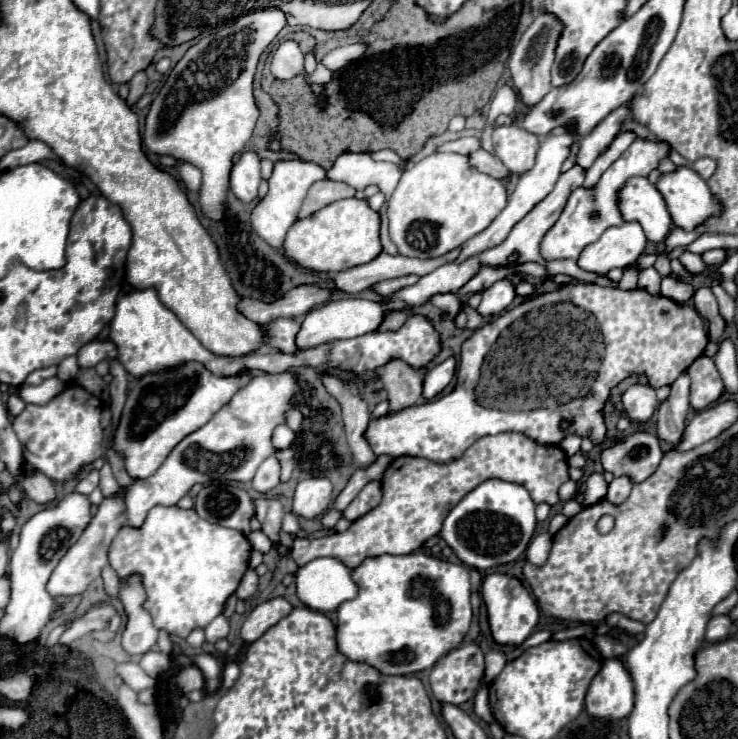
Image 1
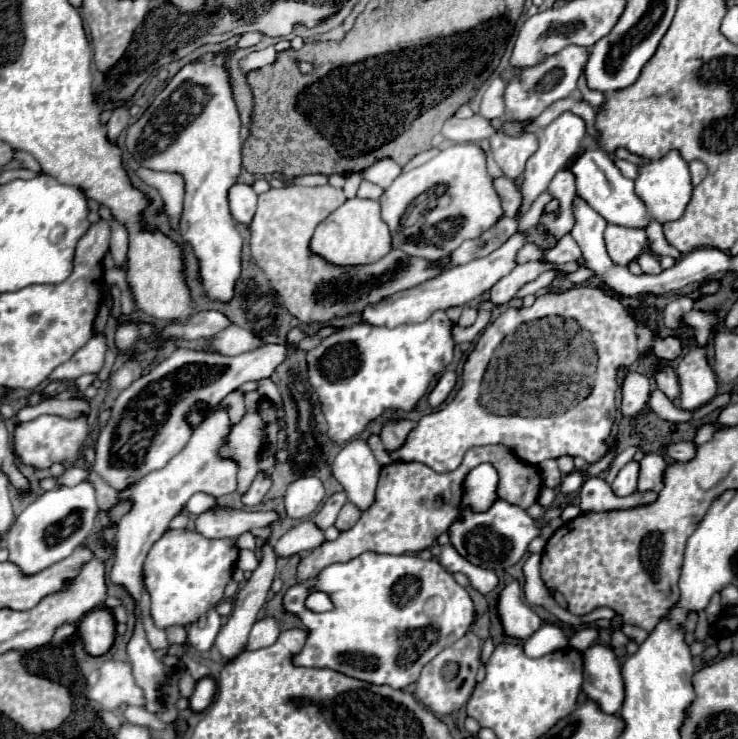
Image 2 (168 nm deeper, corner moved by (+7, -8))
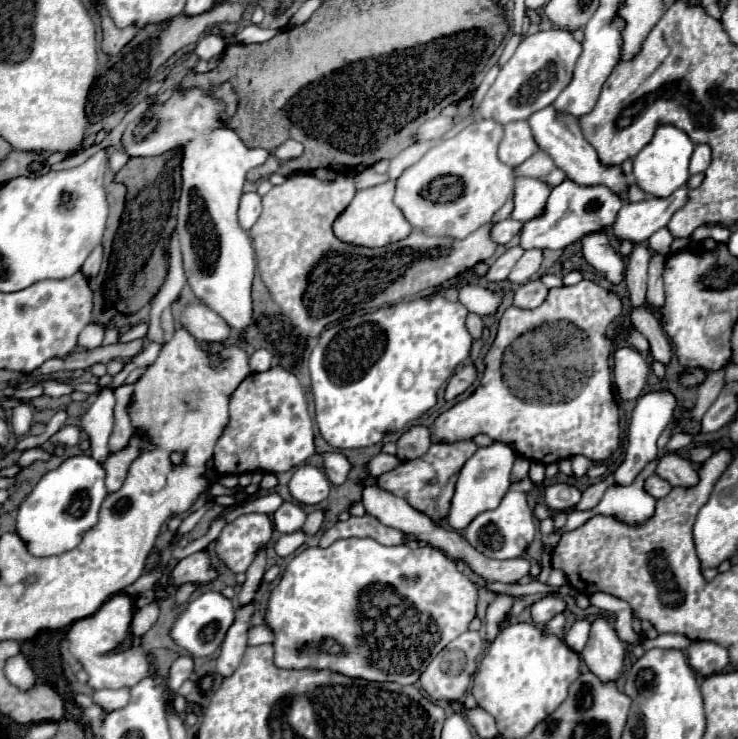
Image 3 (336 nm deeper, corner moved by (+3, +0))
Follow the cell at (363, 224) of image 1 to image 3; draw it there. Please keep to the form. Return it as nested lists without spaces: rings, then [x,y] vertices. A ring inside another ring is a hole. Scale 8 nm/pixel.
[[[393,180],[379,184],[379,186],[373,186],[373,188],[359,190],[355,194],[355,198],[351,200],[349,208],[335,220],[333,230],[335,230],[337,238],[343,242],[349,242],[349,244],[369,246],[369,248],[387,246],[391,242],[407,238],[411,234],[413,226],[405,220],[403,212],[395,206],[393,194],[395,194],[395,182]]]

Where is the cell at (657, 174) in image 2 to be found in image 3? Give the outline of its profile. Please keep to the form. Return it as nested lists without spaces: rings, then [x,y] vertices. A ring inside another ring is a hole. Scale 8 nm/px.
[[[659,124],[651,142],[633,158],[633,178],[637,186],[657,198],[671,196],[679,186],[689,180],[689,158],[693,154],[693,148],[695,144],[681,128],[671,124]]]

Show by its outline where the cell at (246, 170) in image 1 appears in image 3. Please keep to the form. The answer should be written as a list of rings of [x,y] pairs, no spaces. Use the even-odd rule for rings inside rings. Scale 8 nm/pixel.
[[[255,192],[243,194],[239,204],[239,224],[243,230],[251,230],[261,216],[261,196]]]

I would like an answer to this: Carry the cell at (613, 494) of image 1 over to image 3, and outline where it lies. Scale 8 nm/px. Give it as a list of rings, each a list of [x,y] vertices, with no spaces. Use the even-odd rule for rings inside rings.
[[[651,390],[647,394],[643,394],[641,398],[637,398],[635,410],[631,414],[631,424],[629,424],[629,446],[627,446],[627,458],[625,462],[617,468],[615,472],[615,482],[617,484],[631,484],[635,480],[635,476],[657,456],[657,438],[661,436],[661,432],[665,430],[665,426],[673,420],[673,412],[675,412],[677,400],[669,390]]]

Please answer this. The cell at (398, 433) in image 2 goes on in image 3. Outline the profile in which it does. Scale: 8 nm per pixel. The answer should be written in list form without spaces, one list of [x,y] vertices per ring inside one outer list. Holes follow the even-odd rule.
[[[413,426],[411,430],[407,430],[399,442],[397,442],[397,458],[403,458],[403,462],[407,460],[415,460],[421,458],[431,446],[431,432],[425,426]]]

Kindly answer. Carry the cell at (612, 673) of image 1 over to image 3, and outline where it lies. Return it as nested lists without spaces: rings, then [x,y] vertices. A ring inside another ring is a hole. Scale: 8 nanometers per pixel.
[[[595,618],[589,640],[581,652],[587,668],[599,678],[619,678],[625,660],[625,644],[607,618]]]

